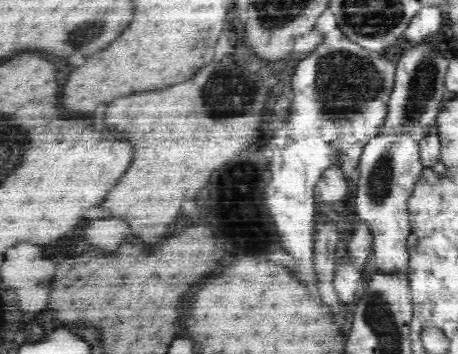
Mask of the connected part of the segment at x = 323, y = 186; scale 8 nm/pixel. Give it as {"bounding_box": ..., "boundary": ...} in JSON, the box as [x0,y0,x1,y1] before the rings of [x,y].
{"bounding_box":[315,166,351,205],"boundary":[[[330,166],[321,175],[318,183],[315,185],[316,205],[320,202],[323,204],[332,204],[334,201],[346,201],[351,195],[348,183],[340,166]]]}

